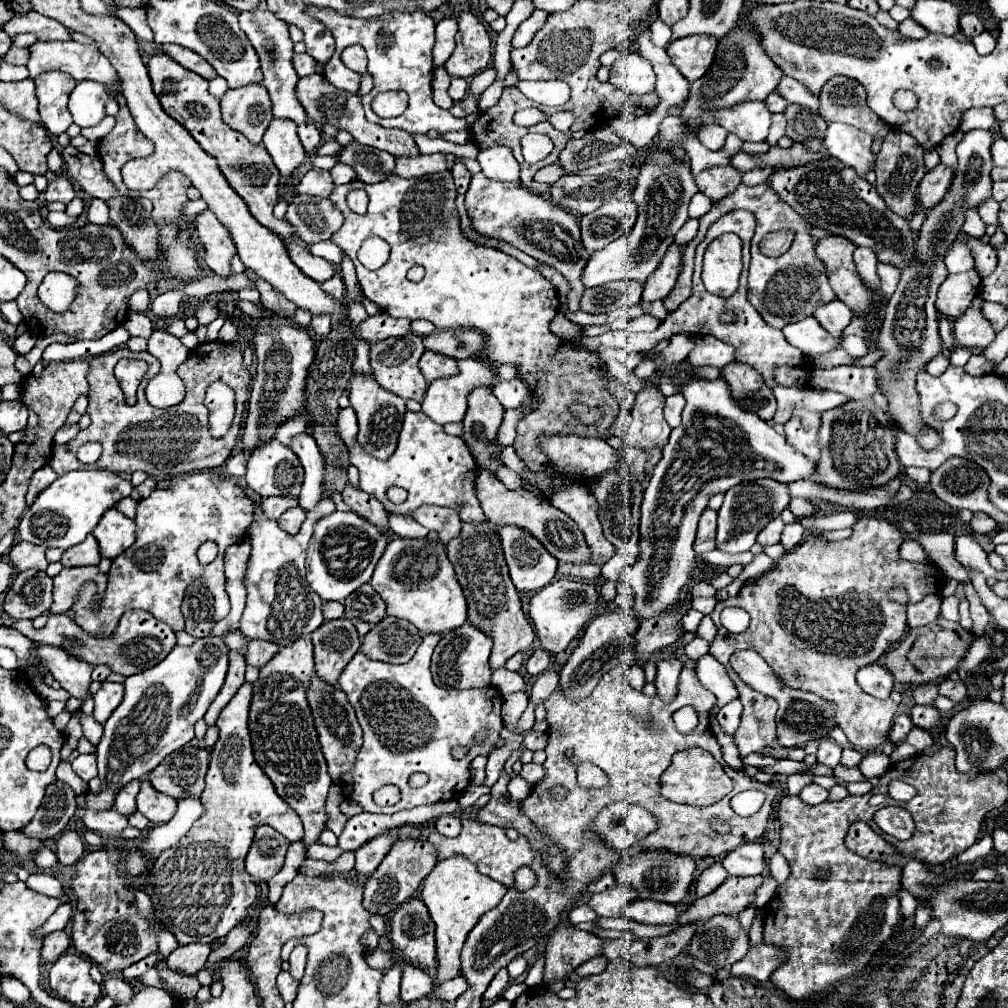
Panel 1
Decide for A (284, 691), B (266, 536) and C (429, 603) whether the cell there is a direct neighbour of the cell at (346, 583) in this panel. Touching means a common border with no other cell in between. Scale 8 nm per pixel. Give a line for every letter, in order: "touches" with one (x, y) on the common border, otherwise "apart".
A: apart
B: touches (305, 557)
C: touches (379, 558)

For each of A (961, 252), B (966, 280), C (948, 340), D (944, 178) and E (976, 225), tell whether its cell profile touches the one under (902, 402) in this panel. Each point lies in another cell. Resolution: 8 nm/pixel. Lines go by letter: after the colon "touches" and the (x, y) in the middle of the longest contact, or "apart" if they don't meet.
A: touches (944, 259)
B: touches (937, 294)
C: touches (939, 334)
D: touches (944, 193)
E: touches (965, 216)

